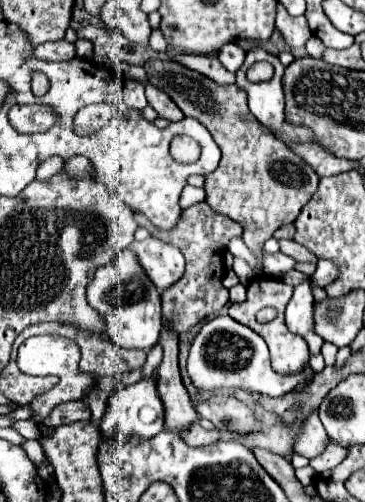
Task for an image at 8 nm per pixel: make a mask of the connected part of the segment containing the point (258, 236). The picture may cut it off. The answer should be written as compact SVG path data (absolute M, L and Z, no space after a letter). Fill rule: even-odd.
M147 60L143 68L147 72L147 80L153 86L157 86L159 90L163 90L181 108L181 112L185 116L197 118L209 130L209 134L221 148L221 162L219 162L217 170L205 176L205 184L203 184L205 202L211 206L211 210L225 214L243 226L243 242L247 244L249 250L255 252L255 256L261 262L259 248L263 246L263 242L269 240L279 226L295 222L301 208L315 194L319 176L315 174L315 170L309 164L305 164L297 154L293 154L287 146L283 146L283 142L277 140L259 120L255 120L255 116L247 108L247 94L243 94L243 90L239 86L235 86L235 84L221 86L213 80L203 78L203 74L189 70L183 64L173 62L173 60Z

